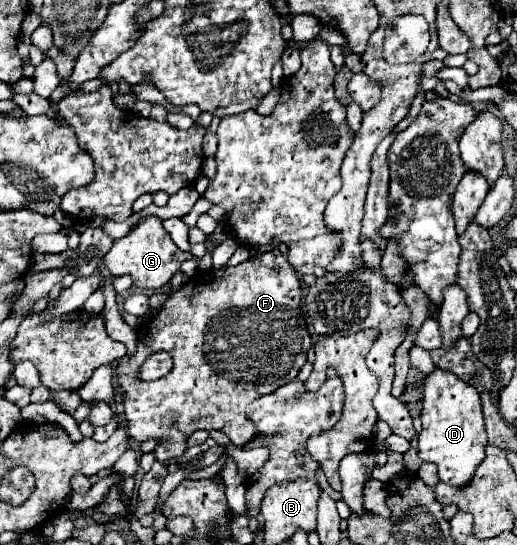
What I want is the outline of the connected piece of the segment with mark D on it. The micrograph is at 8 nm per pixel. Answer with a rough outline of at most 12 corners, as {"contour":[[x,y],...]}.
{"contour":[[436,368],[418,456],[468,486],[488,434],[480,392]]}

